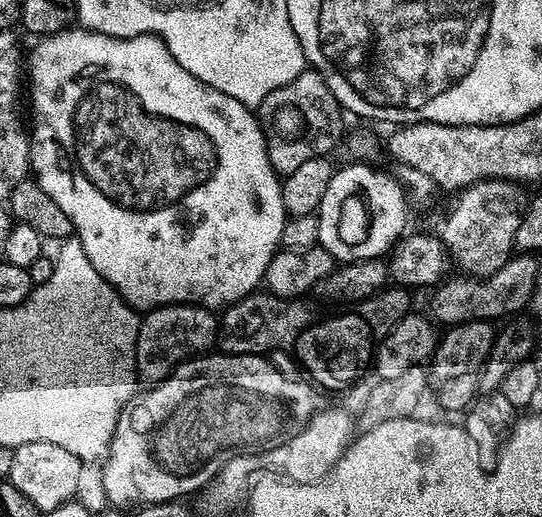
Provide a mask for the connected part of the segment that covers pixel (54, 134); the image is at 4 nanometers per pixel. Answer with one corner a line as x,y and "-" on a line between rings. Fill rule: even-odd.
73,26
66,31
58,32
55,36
44,37
38,44
41,45
34,50
33,57
29,56
27,60
27,76
28,79
29,76
33,79
33,130
31,129
29,142
29,166
39,187
47,190
47,194
51,194
51,199
58,204
59,210
63,210
63,214
67,214
67,218
71,218
76,239
81,241
87,258
91,258
91,266
95,266
95,270
99,270
101,277
121,295
126,304
136,306
141,310
162,308
165,304
195,304
210,310
221,310
254,291
264,281
267,266
273,255
279,250
283,226
287,219
287,213
283,206
283,194
281,193
282,177
271,166
269,151
265,149
265,131
261,129
261,121
255,115
254,109
203,82
199,82
199,78
195,78
195,74
183,70
183,66
179,66
179,62
175,62
175,58
169,53
169,48
158,36
118,38
105,36
102,32
90,32
88,28

